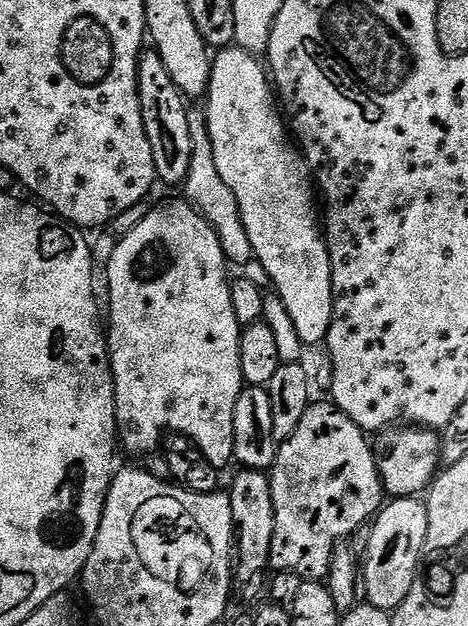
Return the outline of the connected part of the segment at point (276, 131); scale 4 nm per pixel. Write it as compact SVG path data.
M235 44L221 49L212 59L207 102L206 117L210 144L214 148L214 164L218 164L218 176L222 176L226 188L234 192L234 200L238 200L242 224L246 224L246 236L250 236L252 257L257 263L260 261L261 268L276 285L274 294L286 306L300 341L308 348L318 345L319 342L321 345L330 332L334 312L328 239L318 217L314 175L303 153L297 149L290 137L289 127L278 109L274 86L265 63L257 55L248 50L241 50Z

